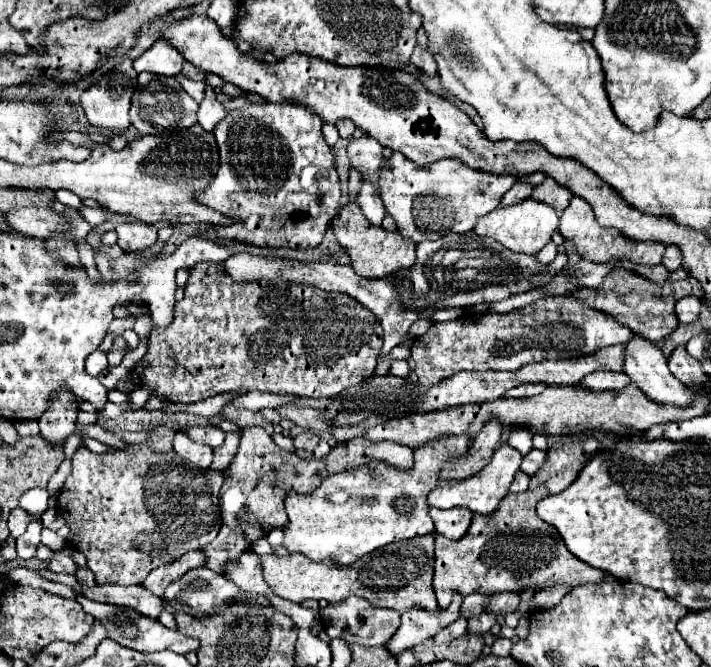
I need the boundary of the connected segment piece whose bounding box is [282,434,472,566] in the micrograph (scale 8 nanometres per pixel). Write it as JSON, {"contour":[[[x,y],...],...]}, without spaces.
{"contour":[[[468,434],[458,436],[444,436],[440,440],[426,442],[424,446],[414,448],[414,466],[412,470],[396,470],[394,466],[388,466],[386,462],[368,462],[364,466],[358,466],[358,470],[344,470],[338,474],[330,474],[324,478],[324,482],[312,492],[312,494],[288,494],[286,498],[286,514],[288,514],[288,526],[284,528],[284,542],[282,546],[288,552],[300,552],[314,562],[332,560],[336,564],[354,564],[364,554],[370,554],[376,548],[382,548],[392,542],[418,538],[424,534],[434,534],[436,526],[432,518],[428,516],[428,504],[426,496],[428,492],[438,484],[438,472],[444,468],[444,464],[452,456],[466,454],[470,448]]]}

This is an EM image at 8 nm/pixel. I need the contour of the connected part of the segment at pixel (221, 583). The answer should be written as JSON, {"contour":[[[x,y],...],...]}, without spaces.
{"contour":[[[202,566],[186,572],[182,578],[172,582],[164,590],[162,598],[184,602],[198,614],[210,616],[210,614],[220,614],[238,596],[240,590],[230,580]]]}

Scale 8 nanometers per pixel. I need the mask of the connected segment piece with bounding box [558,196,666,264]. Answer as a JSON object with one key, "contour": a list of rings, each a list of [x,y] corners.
{"contour":[[[576,196],[570,200],[570,206],[564,210],[558,230],[564,238],[570,238],[576,244],[576,252],[582,258],[588,258],[592,262],[608,262],[612,256],[616,256],[616,258],[632,260],[636,264],[660,264],[664,250],[666,250],[666,246],[660,242],[636,242],[636,240],[626,238],[624,234],[618,234],[616,230],[612,232],[610,228],[600,226],[596,222],[596,216],[592,214],[592,208],[588,206],[588,202],[584,202],[584,198],[576,198]]]}

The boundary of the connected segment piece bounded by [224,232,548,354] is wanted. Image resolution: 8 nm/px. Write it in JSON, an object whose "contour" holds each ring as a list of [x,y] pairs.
{"contour":[[[448,234],[436,242],[420,242],[416,248],[416,264],[410,270],[398,270],[384,278],[364,278],[358,276],[352,266],[340,266],[332,262],[314,262],[314,264],[284,264],[280,260],[256,258],[250,254],[236,254],[224,262],[226,272],[236,282],[252,282],[262,278],[284,278],[290,282],[302,282],[318,286],[328,292],[342,292],[356,298],[368,310],[376,314],[384,328],[384,346],[382,354],[388,354],[398,346],[400,338],[410,330],[412,322],[418,318],[430,318],[428,314],[446,308],[468,308],[480,302],[498,302],[510,296],[518,296],[536,288],[532,278],[542,276],[548,264],[538,262],[536,256],[512,252],[492,238],[468,234]]]}

